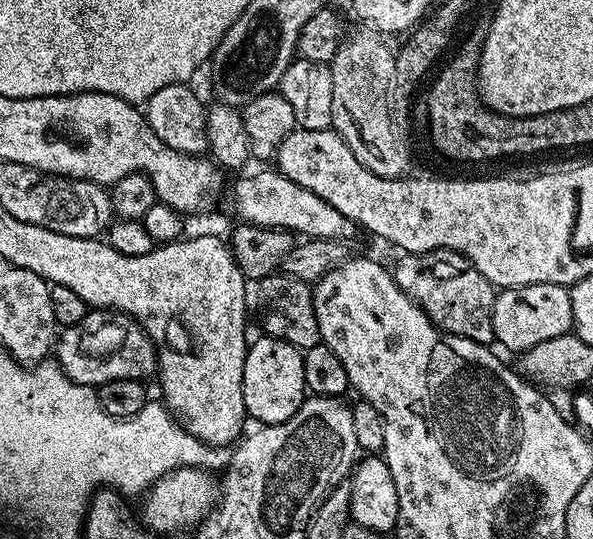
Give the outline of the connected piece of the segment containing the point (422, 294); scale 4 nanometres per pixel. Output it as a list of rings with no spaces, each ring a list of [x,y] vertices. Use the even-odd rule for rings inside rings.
[[[435,249],[429,253],[404,253],[401,261],[394,268],[396,285],[412,301],[422,307],[422,311],[432,322],[446,333],[462,335],[466,339],[474,339],[474,343],[491,346],[496,341],[494,335],[494,303],[497,288],[489,283],[486,275],[478,271],[461,253],[453,249]]]

